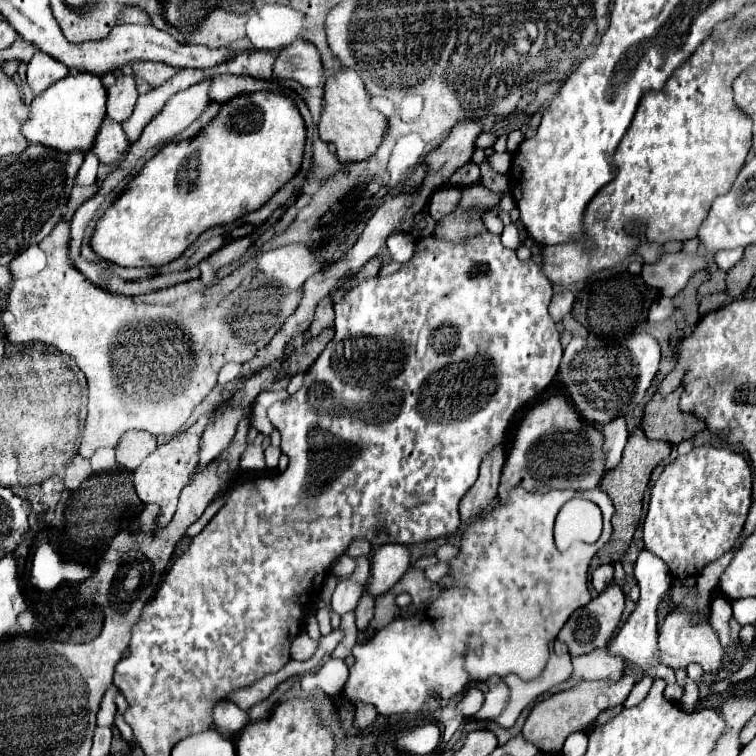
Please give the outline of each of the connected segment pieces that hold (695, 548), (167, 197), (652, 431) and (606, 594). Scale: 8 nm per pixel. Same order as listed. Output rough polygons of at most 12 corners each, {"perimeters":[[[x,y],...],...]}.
{"perimeters":[[[701,445],[665,467],[643,525],[673,577],[735,545],[752,469]],[[287,95],[227,101],[97,221],[93,251],[161,267],[301,169]],[[681,385],[645,405],[649,439],[681,443],[705,423],[679,409]],[[611,585],[577,609],[559,631],[569,653],[605,647],[623,613]]]}

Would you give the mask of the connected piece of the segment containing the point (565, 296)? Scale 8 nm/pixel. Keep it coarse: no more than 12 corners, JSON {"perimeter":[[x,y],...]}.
{"perimeter":[[571,291],[553,295],[549,315],[561,321],[573,305]]}

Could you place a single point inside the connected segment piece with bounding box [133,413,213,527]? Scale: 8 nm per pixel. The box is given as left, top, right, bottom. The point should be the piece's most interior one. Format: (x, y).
(159, 479)

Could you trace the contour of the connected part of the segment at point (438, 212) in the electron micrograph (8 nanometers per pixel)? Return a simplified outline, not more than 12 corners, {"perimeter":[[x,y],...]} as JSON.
{"perimeter":[[443,185],[429,199],[439,221],[459,207],[461,187]]}

